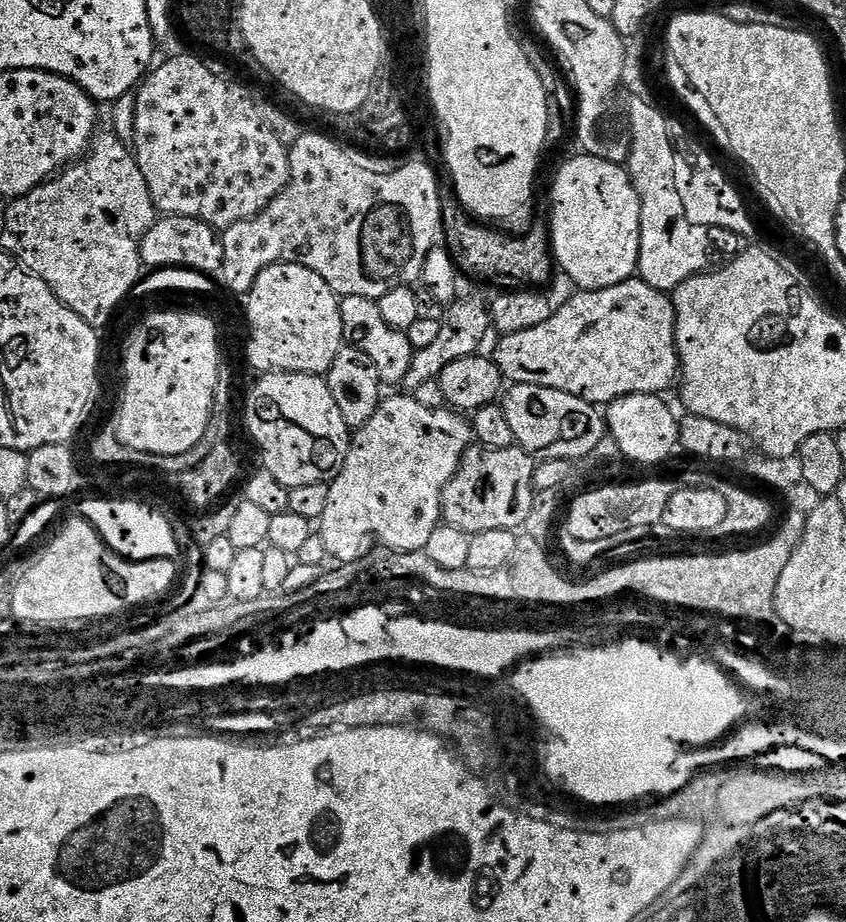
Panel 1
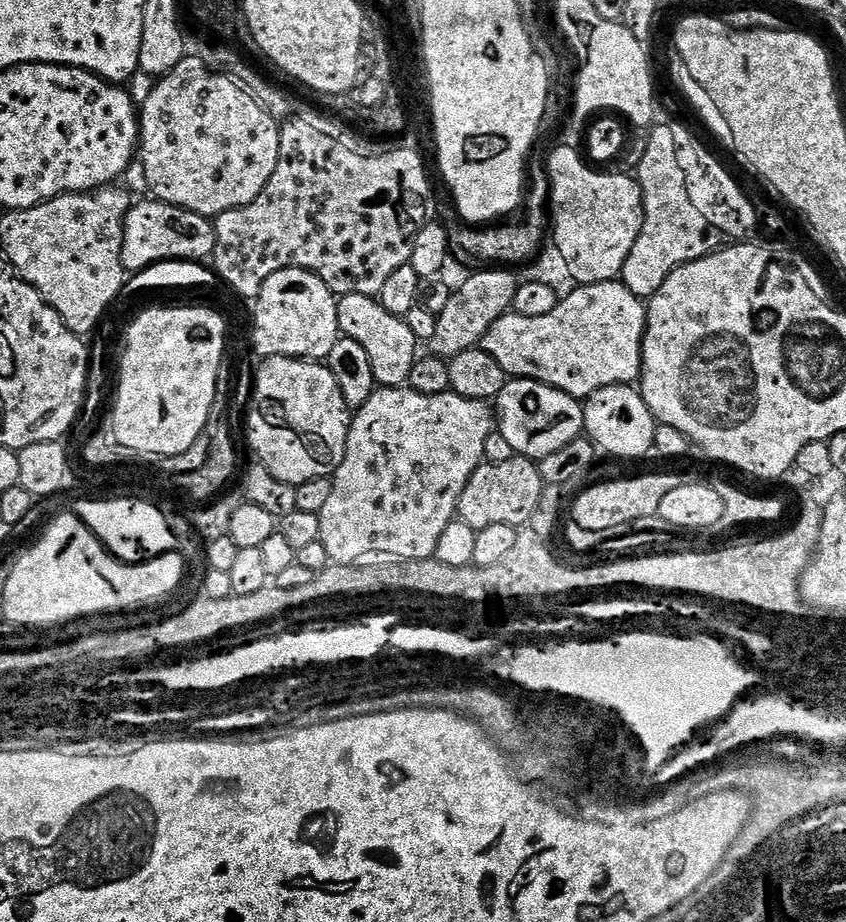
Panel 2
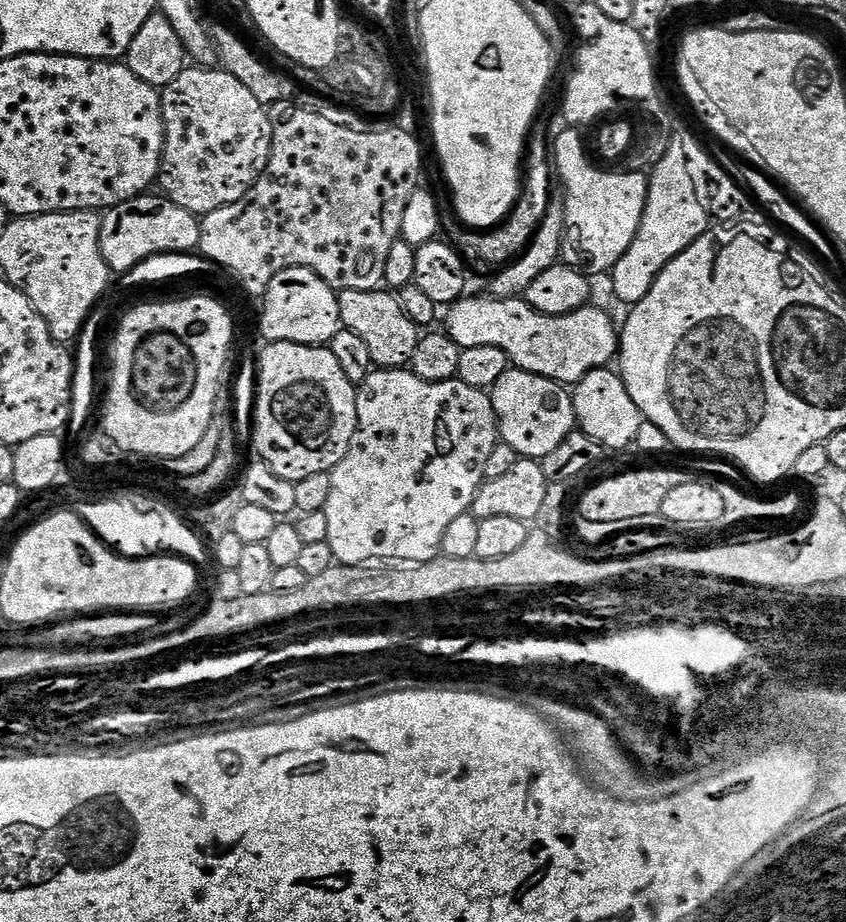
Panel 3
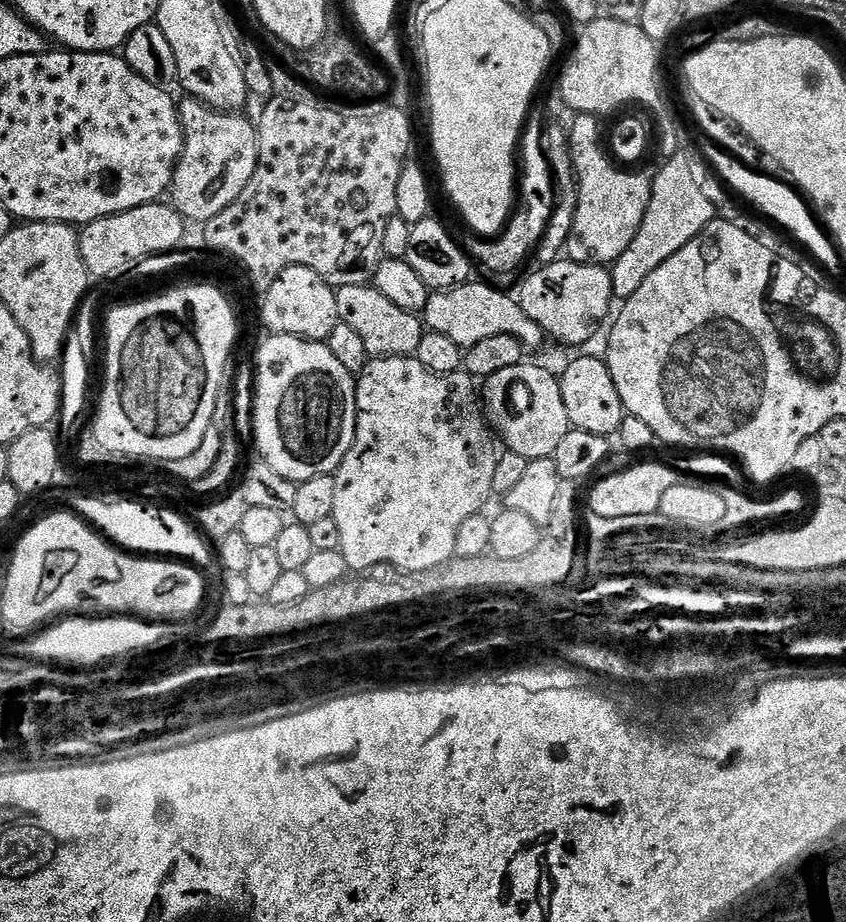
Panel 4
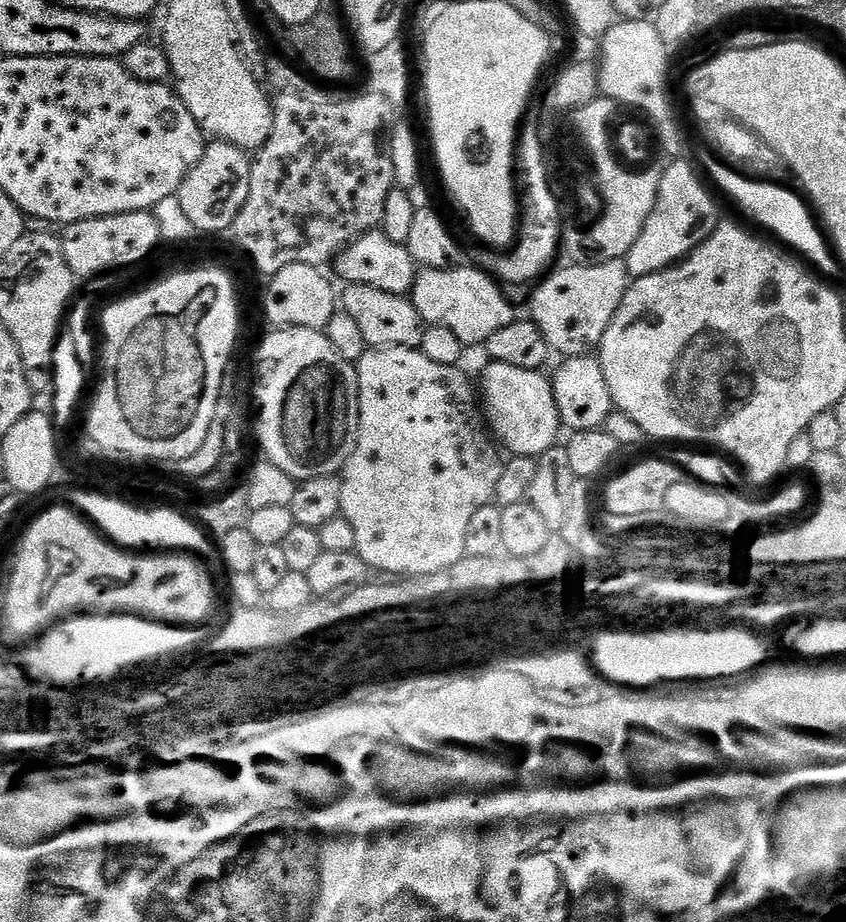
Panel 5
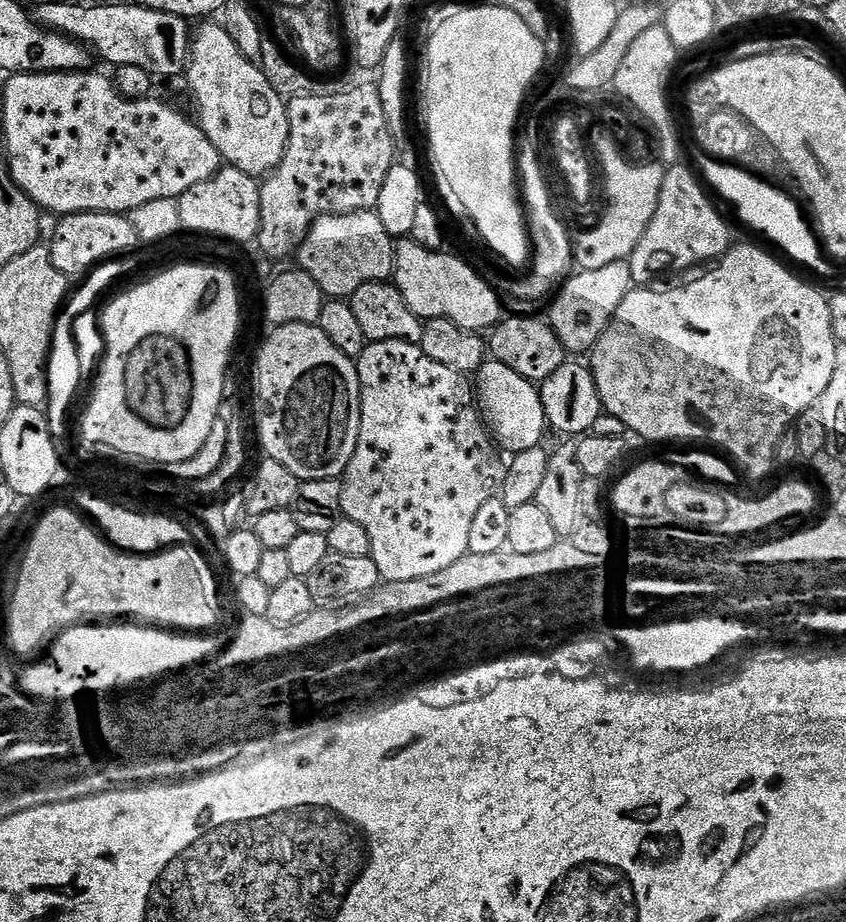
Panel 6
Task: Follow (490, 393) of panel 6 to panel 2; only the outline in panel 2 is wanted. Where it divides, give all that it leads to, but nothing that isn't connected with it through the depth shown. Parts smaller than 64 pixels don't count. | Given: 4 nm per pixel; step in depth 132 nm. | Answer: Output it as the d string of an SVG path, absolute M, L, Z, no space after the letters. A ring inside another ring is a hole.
M509 379L502 394L494 401L494 416L502 438L510 441L516 455L540 461L562 446L581 439L584 432L584 405L577 397L543 384L541 380Z

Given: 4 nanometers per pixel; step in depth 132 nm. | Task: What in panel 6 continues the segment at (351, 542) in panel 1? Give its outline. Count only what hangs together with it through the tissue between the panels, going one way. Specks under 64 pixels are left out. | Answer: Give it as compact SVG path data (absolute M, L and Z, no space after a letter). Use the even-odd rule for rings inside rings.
M378 340L369 343L356 360L356 369L360 379L360 429L358 446L342 477L342 513L347 519L358 522L358 526L365 528L366 534L370 534L371 558L378 566L381 581L410 582L410 578L438 574L438 570L446 570L446 566L454 566L454 562L468 555L470 526L474 523L477 510L490 502L504 487L505 457L498 451L480 418L469 377L465 373L450 370L450 366L442 366L442 362L434 362L434 358L425 354L419 344L412 344L408 340Z

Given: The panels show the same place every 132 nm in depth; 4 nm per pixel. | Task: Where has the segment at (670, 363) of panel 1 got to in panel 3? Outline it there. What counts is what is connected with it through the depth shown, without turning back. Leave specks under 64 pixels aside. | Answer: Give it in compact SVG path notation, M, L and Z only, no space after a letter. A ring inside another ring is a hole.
M488 294L483 295L465 295L447 309L446 331L460 349L470 346L498 346L498 350L506 353L515 367L545 376L565 386L575 386L582 377L590 374L590 370L609 367L617 359L620 347L617 321L615 324L600 308L585 306L570 314L547 316L531 308L523 298L493 298Z

